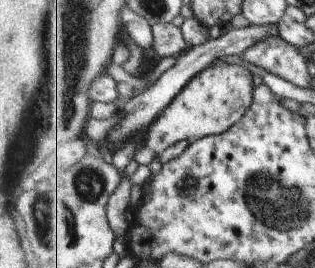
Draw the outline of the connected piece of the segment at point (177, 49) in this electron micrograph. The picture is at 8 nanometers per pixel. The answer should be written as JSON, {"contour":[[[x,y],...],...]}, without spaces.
{"contour":[[[171,22],[156,23],[153,26],[153,34],[153,47],[158,59],[164,59],[164,57],[176,58],[190,48],[181,28],[174,26]]]}

